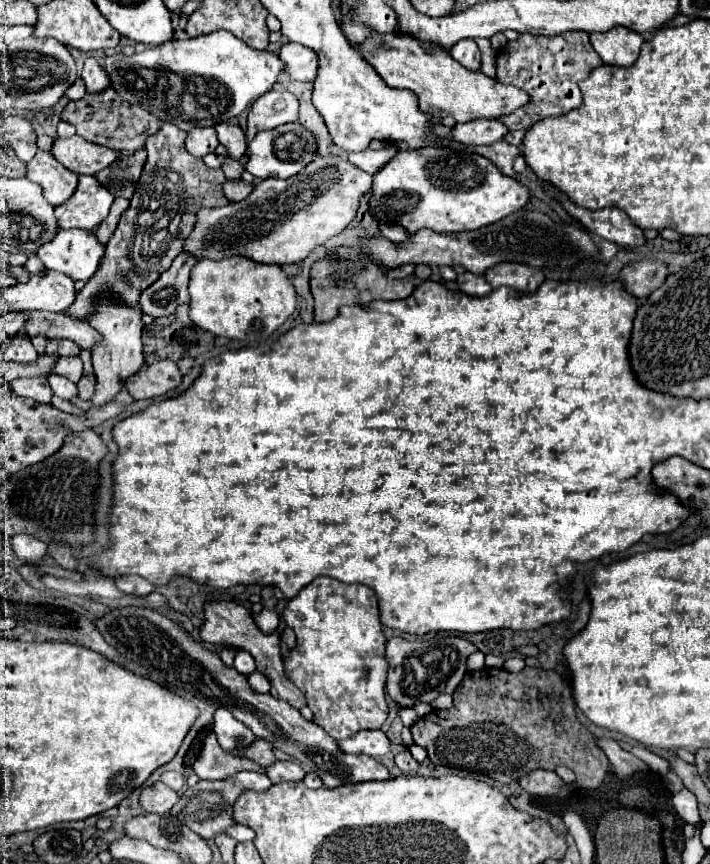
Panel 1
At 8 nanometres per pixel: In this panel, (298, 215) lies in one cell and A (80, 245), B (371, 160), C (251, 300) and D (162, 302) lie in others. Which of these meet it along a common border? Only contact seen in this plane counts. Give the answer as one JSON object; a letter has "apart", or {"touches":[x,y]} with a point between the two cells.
{"A":"apart","B":{"touches":[357,166]},"C":{"touches":[240,255]},"D":{"touches":[191,252]}}

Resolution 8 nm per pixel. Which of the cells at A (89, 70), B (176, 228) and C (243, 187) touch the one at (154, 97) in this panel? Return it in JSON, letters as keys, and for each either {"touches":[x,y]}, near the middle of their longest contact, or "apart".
{"A":{"touches":[105,72]},"B":{"touches":[176,126]},"C":"apart"}

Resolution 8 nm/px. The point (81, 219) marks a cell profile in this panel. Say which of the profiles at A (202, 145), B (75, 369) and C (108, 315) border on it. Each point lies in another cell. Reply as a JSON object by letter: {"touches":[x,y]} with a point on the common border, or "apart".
{"A":"apart","B":"apart","C":"apart"}

